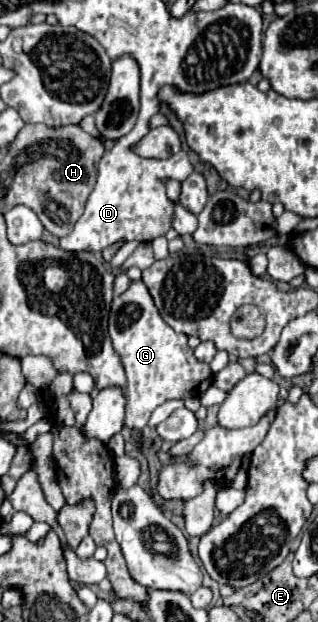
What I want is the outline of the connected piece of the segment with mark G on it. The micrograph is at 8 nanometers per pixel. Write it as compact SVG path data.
M132 281L130 287L114 297L110 307L108 331L114 351L120 355L122 367L128 377L126 387L126 425L130 429L142 429L148 423L150 413L170 399L200 397L212 383L212 369L196 361L188 347L188 337L176 333L166 325L154 307L154 301L142 281Z

